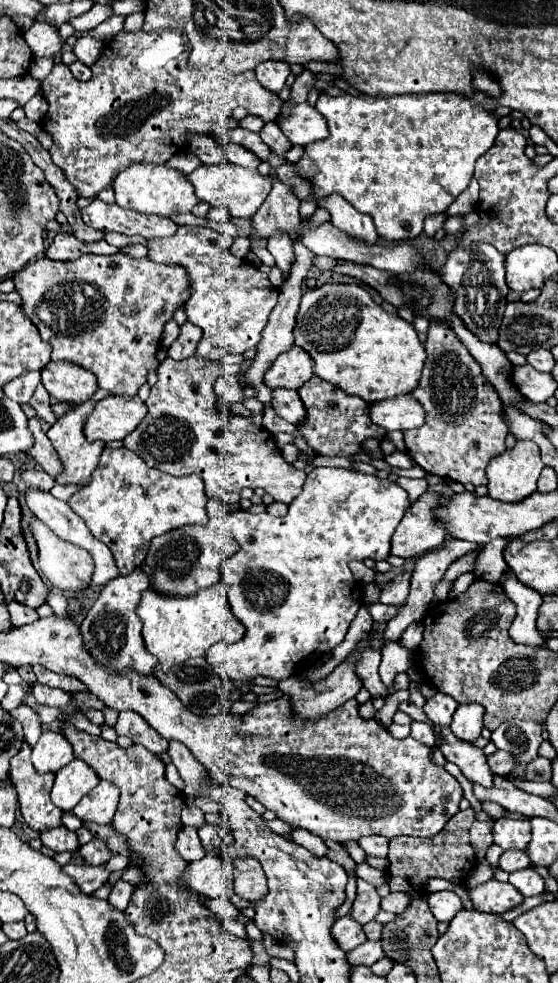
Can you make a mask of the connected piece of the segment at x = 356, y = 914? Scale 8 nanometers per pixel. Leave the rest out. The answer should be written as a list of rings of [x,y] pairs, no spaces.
[[[357,878],[357,898],[353,902],[351,916],[357,922],[367,924],[377,916],[379,910],[381,910],[381,898],[379,898],[377,890],[371,884],[367,884],[365,880]]]

